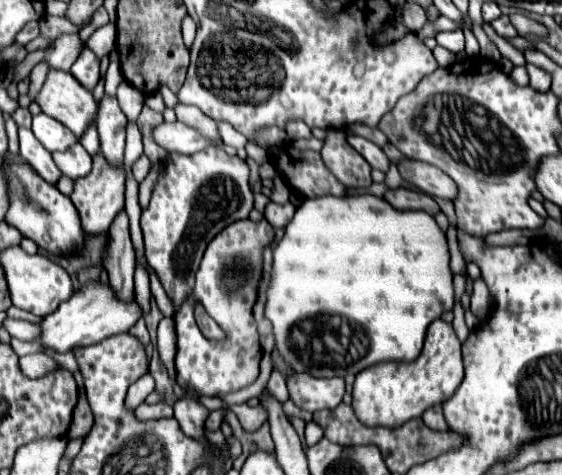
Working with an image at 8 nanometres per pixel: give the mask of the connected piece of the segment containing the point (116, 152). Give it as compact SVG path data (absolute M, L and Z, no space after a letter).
M103 96L99 100L97 110L97 132L101 142L101 152L111 164L123 162L123 148L125 148L125 124L127 118L119 108L115 96Z

